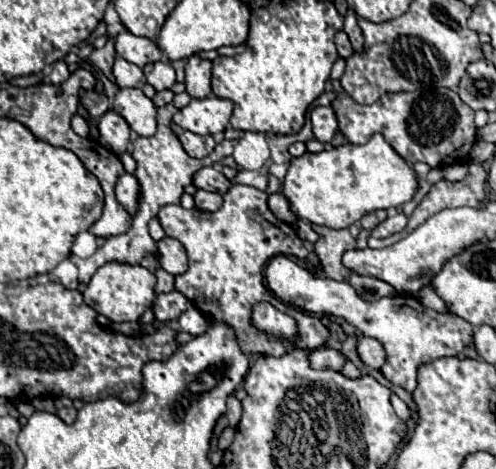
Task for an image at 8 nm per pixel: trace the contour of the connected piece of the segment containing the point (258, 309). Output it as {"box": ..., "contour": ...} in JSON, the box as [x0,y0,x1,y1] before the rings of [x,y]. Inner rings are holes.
{"box":[253,303,297,339],"contour":[[[259,303],[253,307],[253,323],[255,323],[255,327],[259,327],[267,333],[273,333],[277,337],[283,337],[283,339],[297,337],[295,321],[289,315],[277,311],[271,303]]]}

